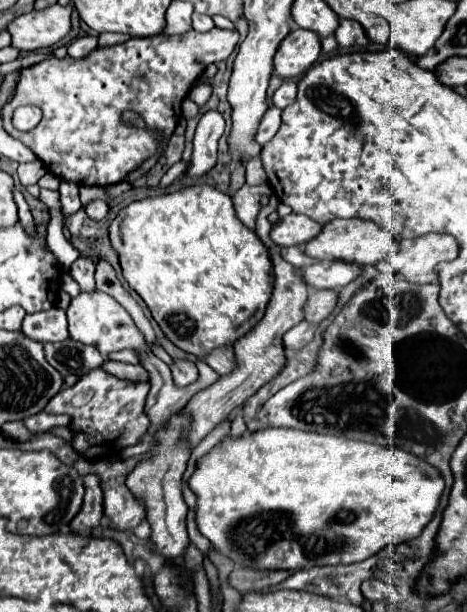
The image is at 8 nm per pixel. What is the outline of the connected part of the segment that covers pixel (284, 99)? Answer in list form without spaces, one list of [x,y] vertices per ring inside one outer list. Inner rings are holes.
[[[284,82],[276,92],[274,92],[274,106],[284,110],[286,106],[294,104],[296,100],[296,94],[298,94],[298,88],[294,82]]]

